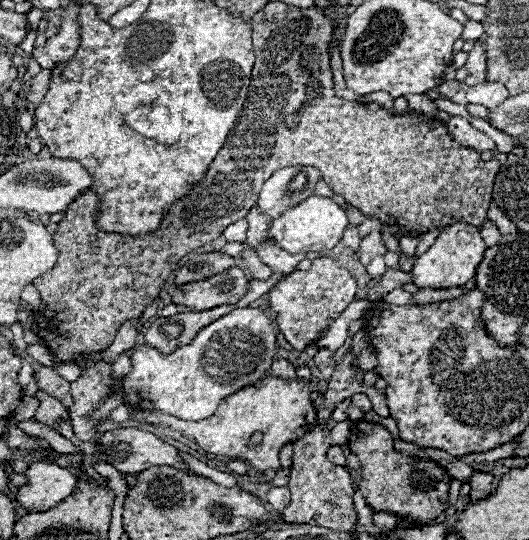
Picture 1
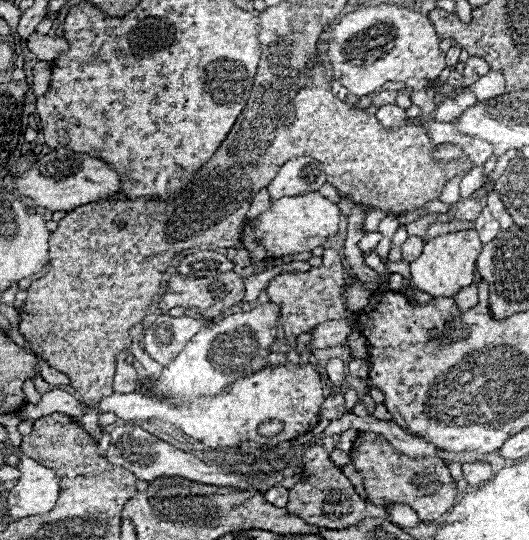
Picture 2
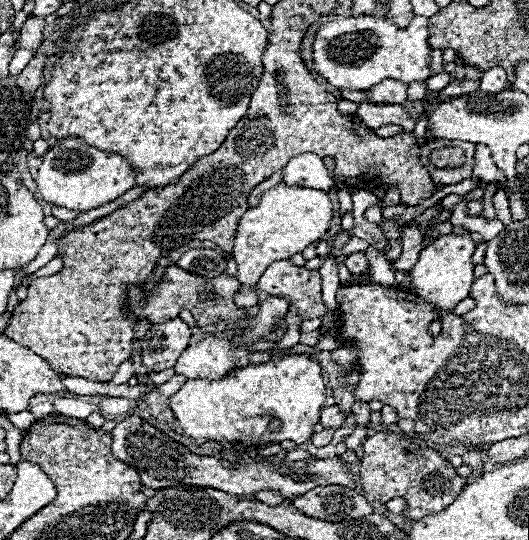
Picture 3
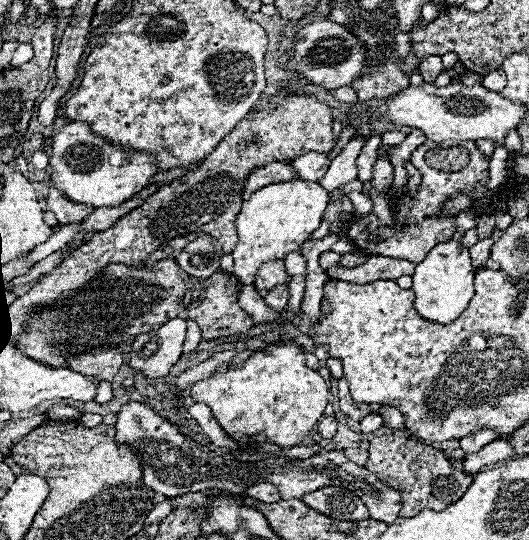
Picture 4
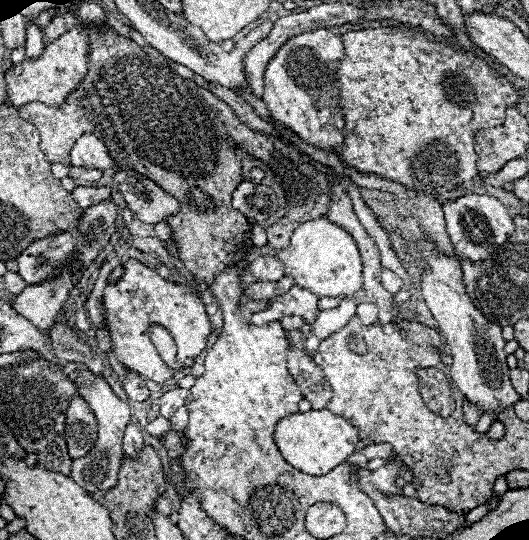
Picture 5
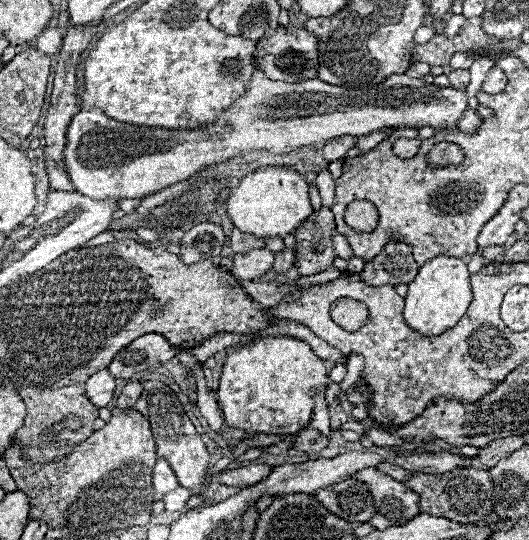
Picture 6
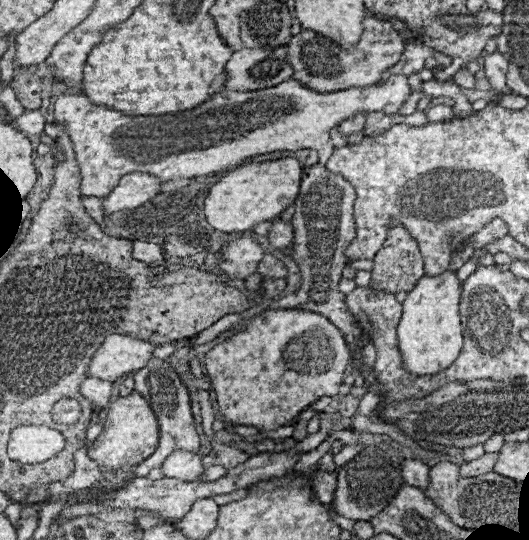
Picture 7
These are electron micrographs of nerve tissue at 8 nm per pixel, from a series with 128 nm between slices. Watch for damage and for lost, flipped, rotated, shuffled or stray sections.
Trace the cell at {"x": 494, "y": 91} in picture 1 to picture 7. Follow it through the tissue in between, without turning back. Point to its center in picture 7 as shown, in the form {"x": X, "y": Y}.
{"x": 496, "y": 66}

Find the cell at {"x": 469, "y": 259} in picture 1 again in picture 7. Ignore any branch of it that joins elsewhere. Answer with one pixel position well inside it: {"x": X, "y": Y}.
{"x": 429, "y": 330}

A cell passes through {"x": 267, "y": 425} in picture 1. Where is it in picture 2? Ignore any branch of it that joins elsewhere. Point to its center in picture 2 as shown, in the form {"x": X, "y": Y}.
{"x": 293, "y": 395}

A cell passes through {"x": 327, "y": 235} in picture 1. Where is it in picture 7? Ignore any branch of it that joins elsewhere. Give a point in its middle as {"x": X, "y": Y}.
{"x": 259, "y": 192}

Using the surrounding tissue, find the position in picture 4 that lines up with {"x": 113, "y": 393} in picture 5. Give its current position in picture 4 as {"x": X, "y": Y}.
{"x": 320, "y": 457}

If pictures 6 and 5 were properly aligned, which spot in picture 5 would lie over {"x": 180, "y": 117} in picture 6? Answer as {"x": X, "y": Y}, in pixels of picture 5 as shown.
{"x": 373, "y": 133}

